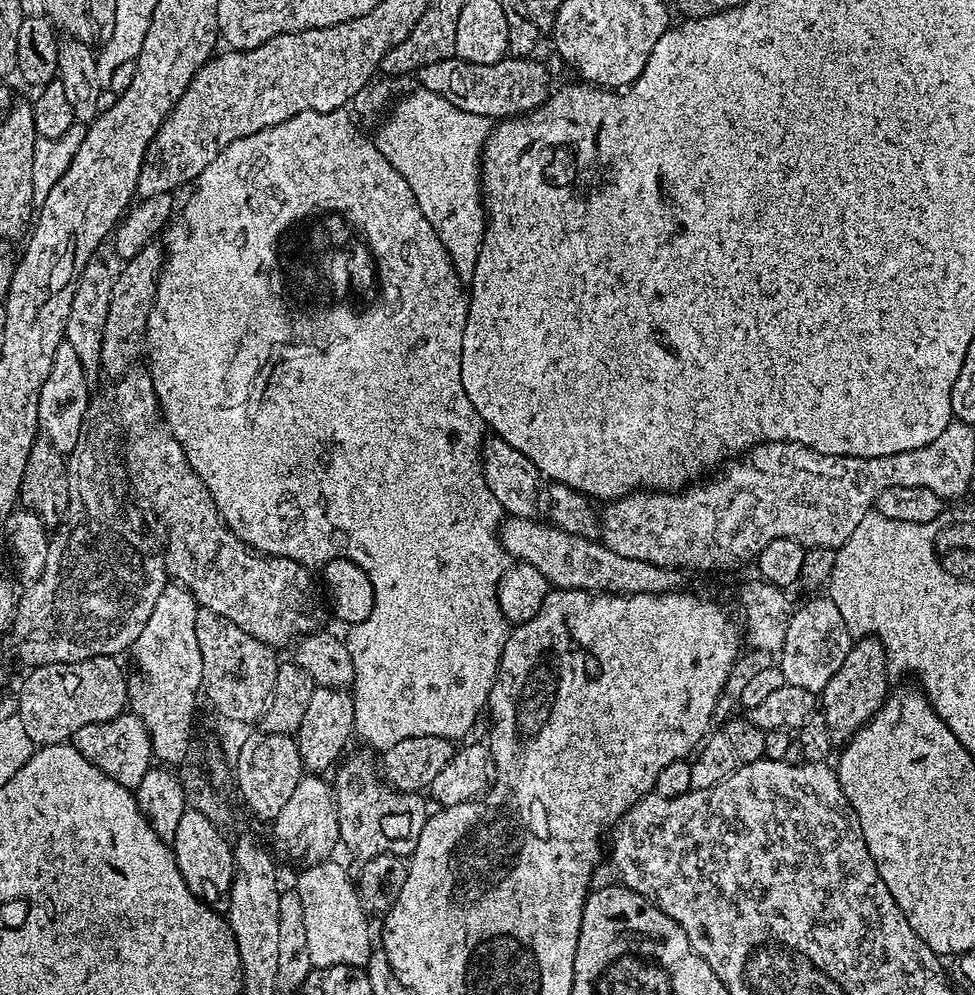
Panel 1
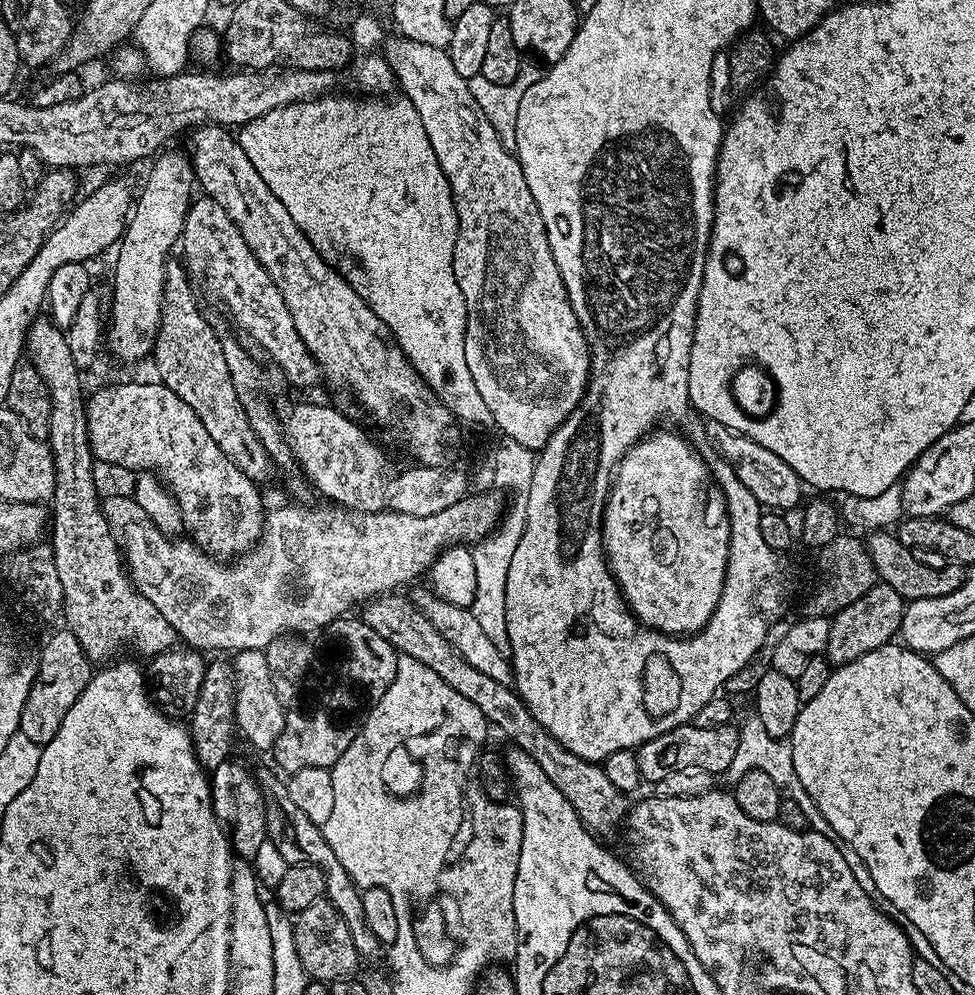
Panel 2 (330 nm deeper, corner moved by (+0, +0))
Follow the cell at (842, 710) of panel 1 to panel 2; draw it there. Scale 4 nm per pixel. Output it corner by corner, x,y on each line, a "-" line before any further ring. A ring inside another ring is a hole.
878,582
858,602
850,602
841,612
835,613
830,620
830,634
826,657
832,666
849,664
862,654
870,654
870,650
878,650
883,644
893,643
894,637
899,633
902,626
902,618
906,601
894,586

